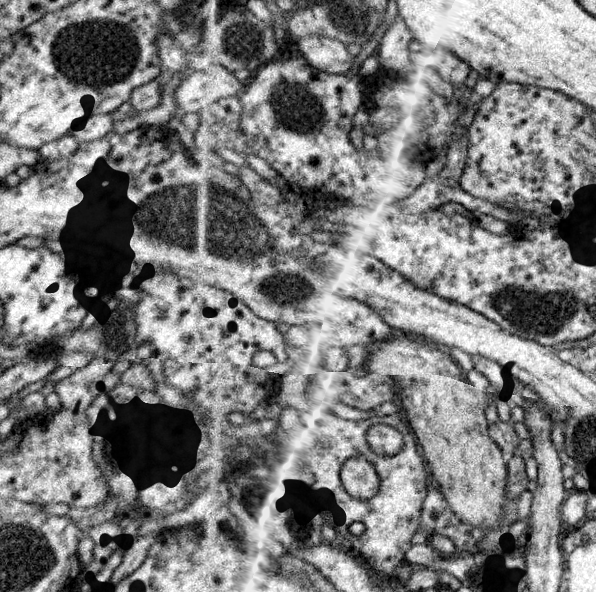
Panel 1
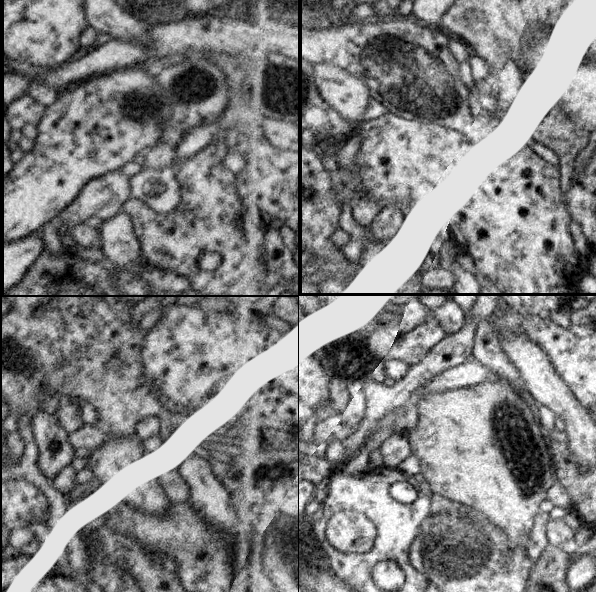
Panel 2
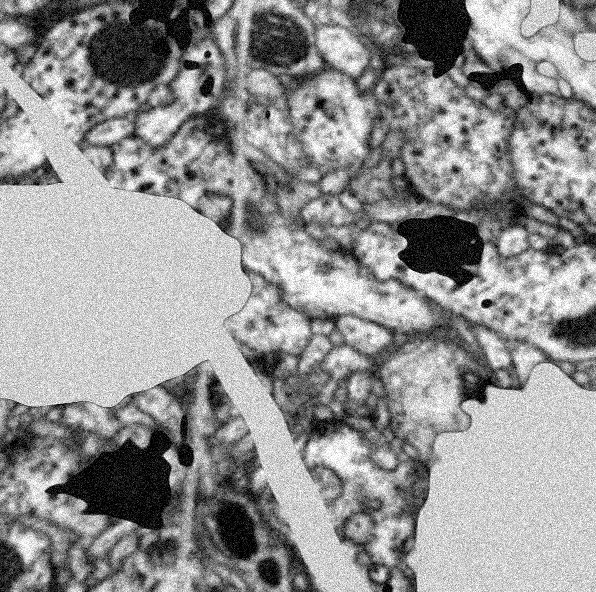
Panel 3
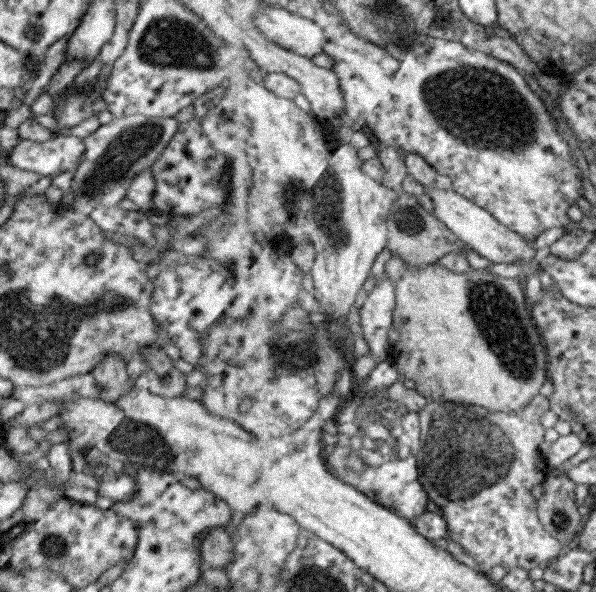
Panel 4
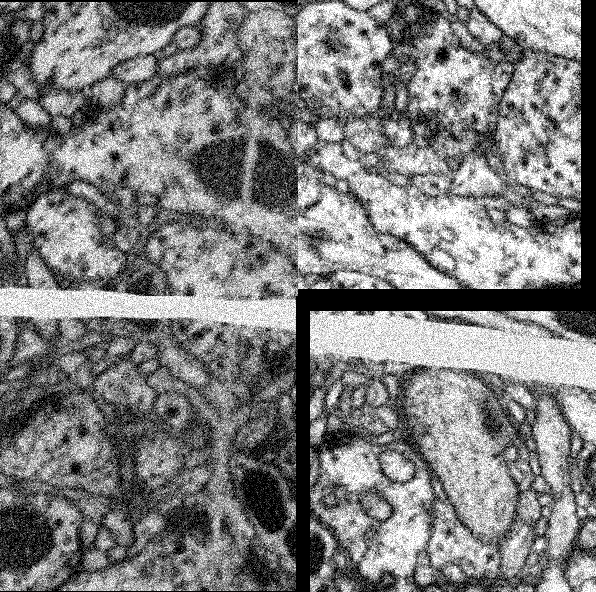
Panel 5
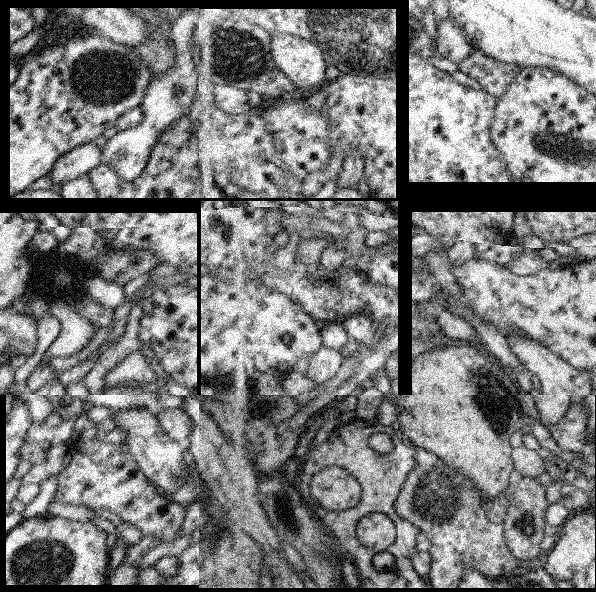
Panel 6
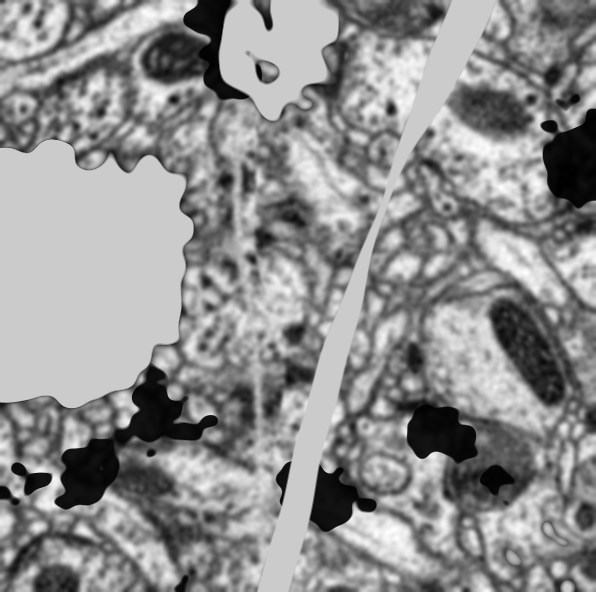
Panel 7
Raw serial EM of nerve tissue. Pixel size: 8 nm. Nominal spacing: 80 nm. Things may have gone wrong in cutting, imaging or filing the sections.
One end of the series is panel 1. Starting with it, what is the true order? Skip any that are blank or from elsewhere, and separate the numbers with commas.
1, 5, 3, 6, 2, 7, 4

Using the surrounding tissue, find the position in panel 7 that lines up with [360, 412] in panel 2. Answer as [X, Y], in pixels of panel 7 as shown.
[368, 347]

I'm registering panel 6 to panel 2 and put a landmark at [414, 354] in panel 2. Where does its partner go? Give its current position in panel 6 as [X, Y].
[376, 306]

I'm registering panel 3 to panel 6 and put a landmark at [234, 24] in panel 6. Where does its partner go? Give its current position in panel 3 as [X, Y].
[275, 7]

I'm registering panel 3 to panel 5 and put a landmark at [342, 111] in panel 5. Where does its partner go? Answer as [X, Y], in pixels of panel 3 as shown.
[341, 171]

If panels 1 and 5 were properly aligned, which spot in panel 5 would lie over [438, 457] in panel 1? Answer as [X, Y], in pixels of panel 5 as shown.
[452, 483]

